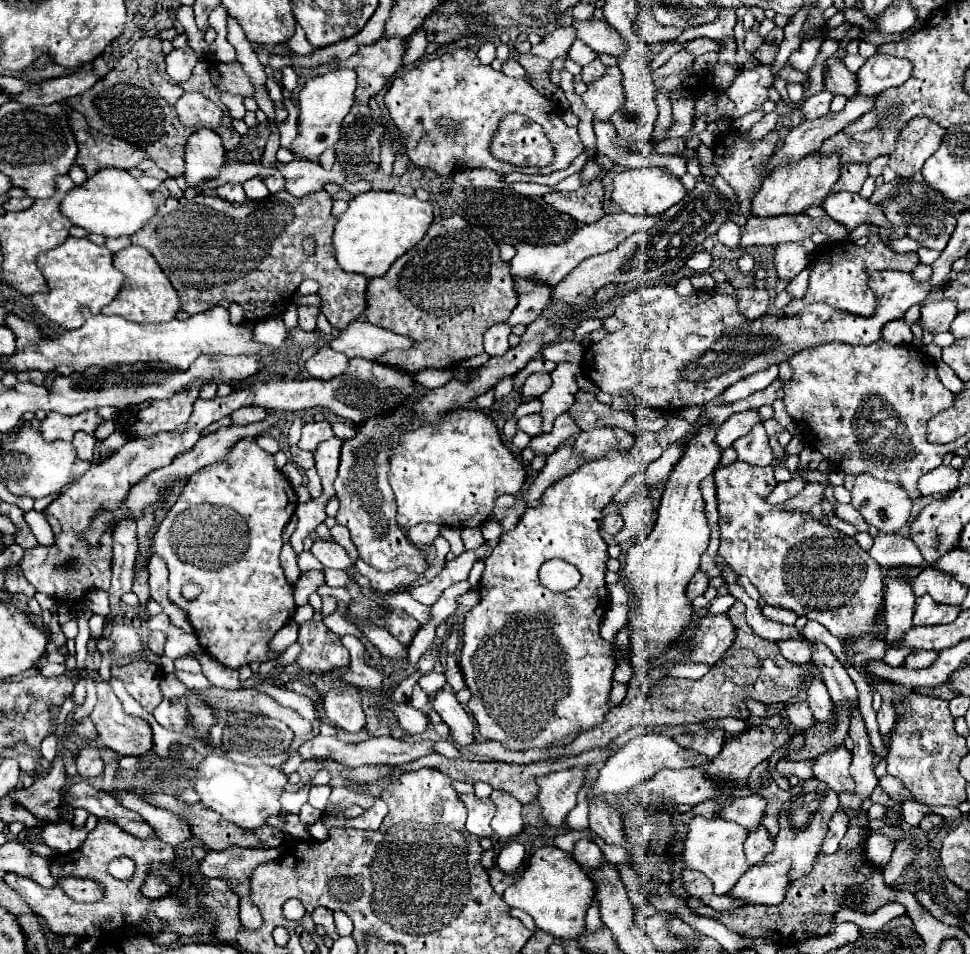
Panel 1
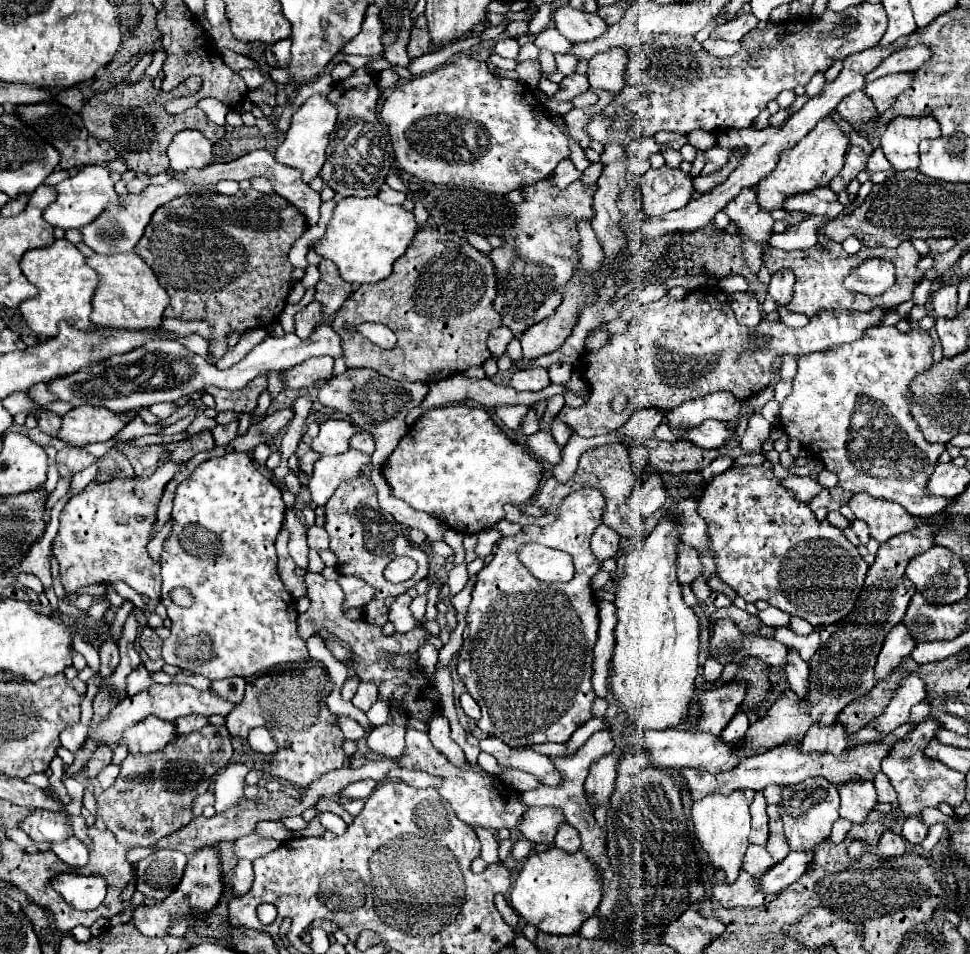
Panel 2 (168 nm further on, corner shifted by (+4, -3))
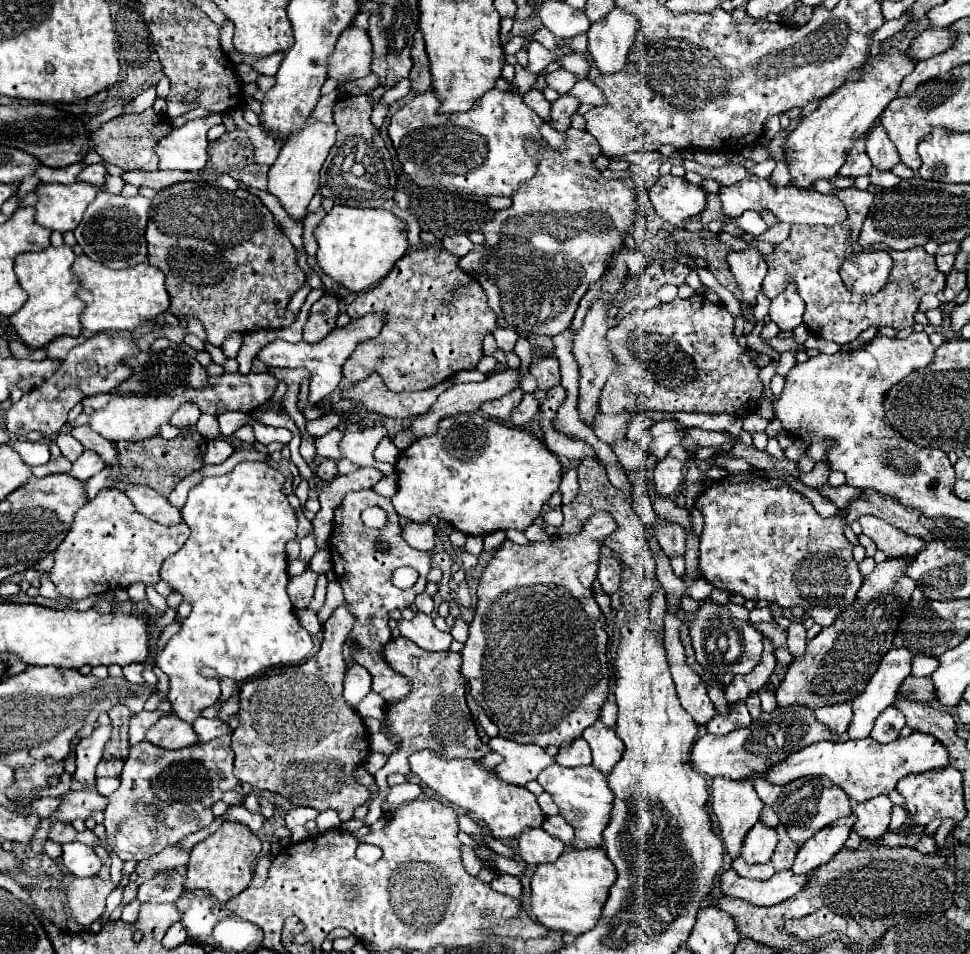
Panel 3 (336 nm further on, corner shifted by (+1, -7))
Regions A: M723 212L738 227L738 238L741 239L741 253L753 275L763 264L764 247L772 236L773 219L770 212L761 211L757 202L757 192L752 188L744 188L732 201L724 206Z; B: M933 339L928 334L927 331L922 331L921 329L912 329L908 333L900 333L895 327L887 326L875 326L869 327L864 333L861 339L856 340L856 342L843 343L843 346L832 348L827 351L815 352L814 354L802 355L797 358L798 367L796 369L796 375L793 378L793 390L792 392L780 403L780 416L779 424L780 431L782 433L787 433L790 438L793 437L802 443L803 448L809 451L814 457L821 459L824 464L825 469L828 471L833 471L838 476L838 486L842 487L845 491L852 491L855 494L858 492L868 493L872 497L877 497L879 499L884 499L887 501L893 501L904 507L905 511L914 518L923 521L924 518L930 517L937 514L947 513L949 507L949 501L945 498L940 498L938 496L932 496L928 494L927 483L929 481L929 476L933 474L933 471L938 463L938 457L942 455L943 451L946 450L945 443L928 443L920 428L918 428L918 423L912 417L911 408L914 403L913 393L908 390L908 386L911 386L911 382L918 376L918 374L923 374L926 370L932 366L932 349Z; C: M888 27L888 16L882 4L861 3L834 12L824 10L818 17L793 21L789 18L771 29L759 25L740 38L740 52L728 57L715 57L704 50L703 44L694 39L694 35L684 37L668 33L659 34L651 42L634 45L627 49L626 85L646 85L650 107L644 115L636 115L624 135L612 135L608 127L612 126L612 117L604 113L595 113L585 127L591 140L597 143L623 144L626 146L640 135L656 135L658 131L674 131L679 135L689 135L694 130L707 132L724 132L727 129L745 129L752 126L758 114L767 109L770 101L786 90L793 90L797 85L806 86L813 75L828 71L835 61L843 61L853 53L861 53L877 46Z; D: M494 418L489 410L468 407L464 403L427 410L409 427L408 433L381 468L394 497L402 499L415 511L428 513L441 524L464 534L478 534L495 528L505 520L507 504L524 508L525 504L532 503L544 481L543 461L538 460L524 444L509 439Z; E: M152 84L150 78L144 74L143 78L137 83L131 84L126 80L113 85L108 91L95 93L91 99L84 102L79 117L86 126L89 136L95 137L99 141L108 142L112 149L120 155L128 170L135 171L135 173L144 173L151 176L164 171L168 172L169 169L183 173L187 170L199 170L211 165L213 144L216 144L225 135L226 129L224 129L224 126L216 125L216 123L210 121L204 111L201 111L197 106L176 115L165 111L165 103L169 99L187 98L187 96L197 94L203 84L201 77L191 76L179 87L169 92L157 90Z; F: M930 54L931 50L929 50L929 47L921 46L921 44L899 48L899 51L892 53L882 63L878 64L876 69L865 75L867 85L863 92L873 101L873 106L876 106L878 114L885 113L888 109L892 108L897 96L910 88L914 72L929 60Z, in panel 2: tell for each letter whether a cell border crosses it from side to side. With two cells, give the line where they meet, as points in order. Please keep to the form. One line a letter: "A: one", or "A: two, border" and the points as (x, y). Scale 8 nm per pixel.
A: one
B: one
C: one
D: one
E: two, border (213, 143), (199, 130), (179, 130), (165, 149), (170, 168)
F: two, border (913, 72), (903, 71), (885, 74), (867, 84)

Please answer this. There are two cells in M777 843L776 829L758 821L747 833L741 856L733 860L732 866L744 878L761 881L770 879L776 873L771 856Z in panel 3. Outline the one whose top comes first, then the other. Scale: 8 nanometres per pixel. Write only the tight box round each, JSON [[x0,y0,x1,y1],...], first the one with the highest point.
[[741,821,778,864],[732,856,776,880]]

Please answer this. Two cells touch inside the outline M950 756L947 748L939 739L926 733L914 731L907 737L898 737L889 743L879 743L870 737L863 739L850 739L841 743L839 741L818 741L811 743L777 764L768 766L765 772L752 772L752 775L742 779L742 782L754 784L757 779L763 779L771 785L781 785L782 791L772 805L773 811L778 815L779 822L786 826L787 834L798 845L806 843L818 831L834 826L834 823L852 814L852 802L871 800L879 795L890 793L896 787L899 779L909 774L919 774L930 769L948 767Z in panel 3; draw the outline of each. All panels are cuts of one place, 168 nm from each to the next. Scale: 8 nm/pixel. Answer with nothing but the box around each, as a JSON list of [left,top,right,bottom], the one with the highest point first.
[[742,731,950,802],[772,778,852,845]]

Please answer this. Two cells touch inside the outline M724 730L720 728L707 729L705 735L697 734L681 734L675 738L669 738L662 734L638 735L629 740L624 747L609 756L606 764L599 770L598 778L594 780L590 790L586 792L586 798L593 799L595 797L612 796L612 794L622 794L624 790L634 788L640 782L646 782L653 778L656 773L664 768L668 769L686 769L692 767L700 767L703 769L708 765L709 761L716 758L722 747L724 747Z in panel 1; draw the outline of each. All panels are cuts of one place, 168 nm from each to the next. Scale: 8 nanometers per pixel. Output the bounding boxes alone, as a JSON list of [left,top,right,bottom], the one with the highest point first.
[[675,728,724,761],[586,733,708,800]]

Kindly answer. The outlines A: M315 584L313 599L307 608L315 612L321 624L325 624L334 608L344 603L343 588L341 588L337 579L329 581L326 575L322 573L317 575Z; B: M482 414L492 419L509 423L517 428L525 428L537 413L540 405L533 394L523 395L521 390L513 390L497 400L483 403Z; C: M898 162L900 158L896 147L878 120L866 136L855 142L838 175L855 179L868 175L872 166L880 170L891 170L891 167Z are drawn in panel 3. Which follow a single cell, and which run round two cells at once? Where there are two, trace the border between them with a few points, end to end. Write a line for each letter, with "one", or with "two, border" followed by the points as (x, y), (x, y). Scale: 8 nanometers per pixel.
A: two, border (328, 580), (324, 602), (316, 614)
B: two, border (523, 395), (515, 408), (508, 421)
C: two, border (866, 136), (863, 140), (865, 152), (872, 165)

